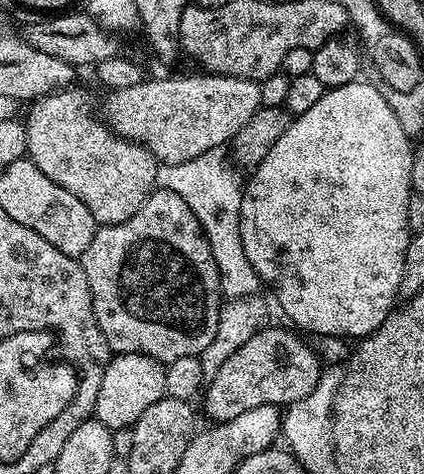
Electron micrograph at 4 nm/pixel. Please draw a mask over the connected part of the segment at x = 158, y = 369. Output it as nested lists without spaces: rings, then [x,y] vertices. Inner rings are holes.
[[[121,352],[112,355],[105,366],[105,374],[101,374],[101,390],[97,390],[97,402],[93,413],[94,419],[102,422],[109,429],[130,428],[153,406],[153,402],[163,399],[165,395],[165,367],[159,361],[149,358],[145,354],[129,354]]]

